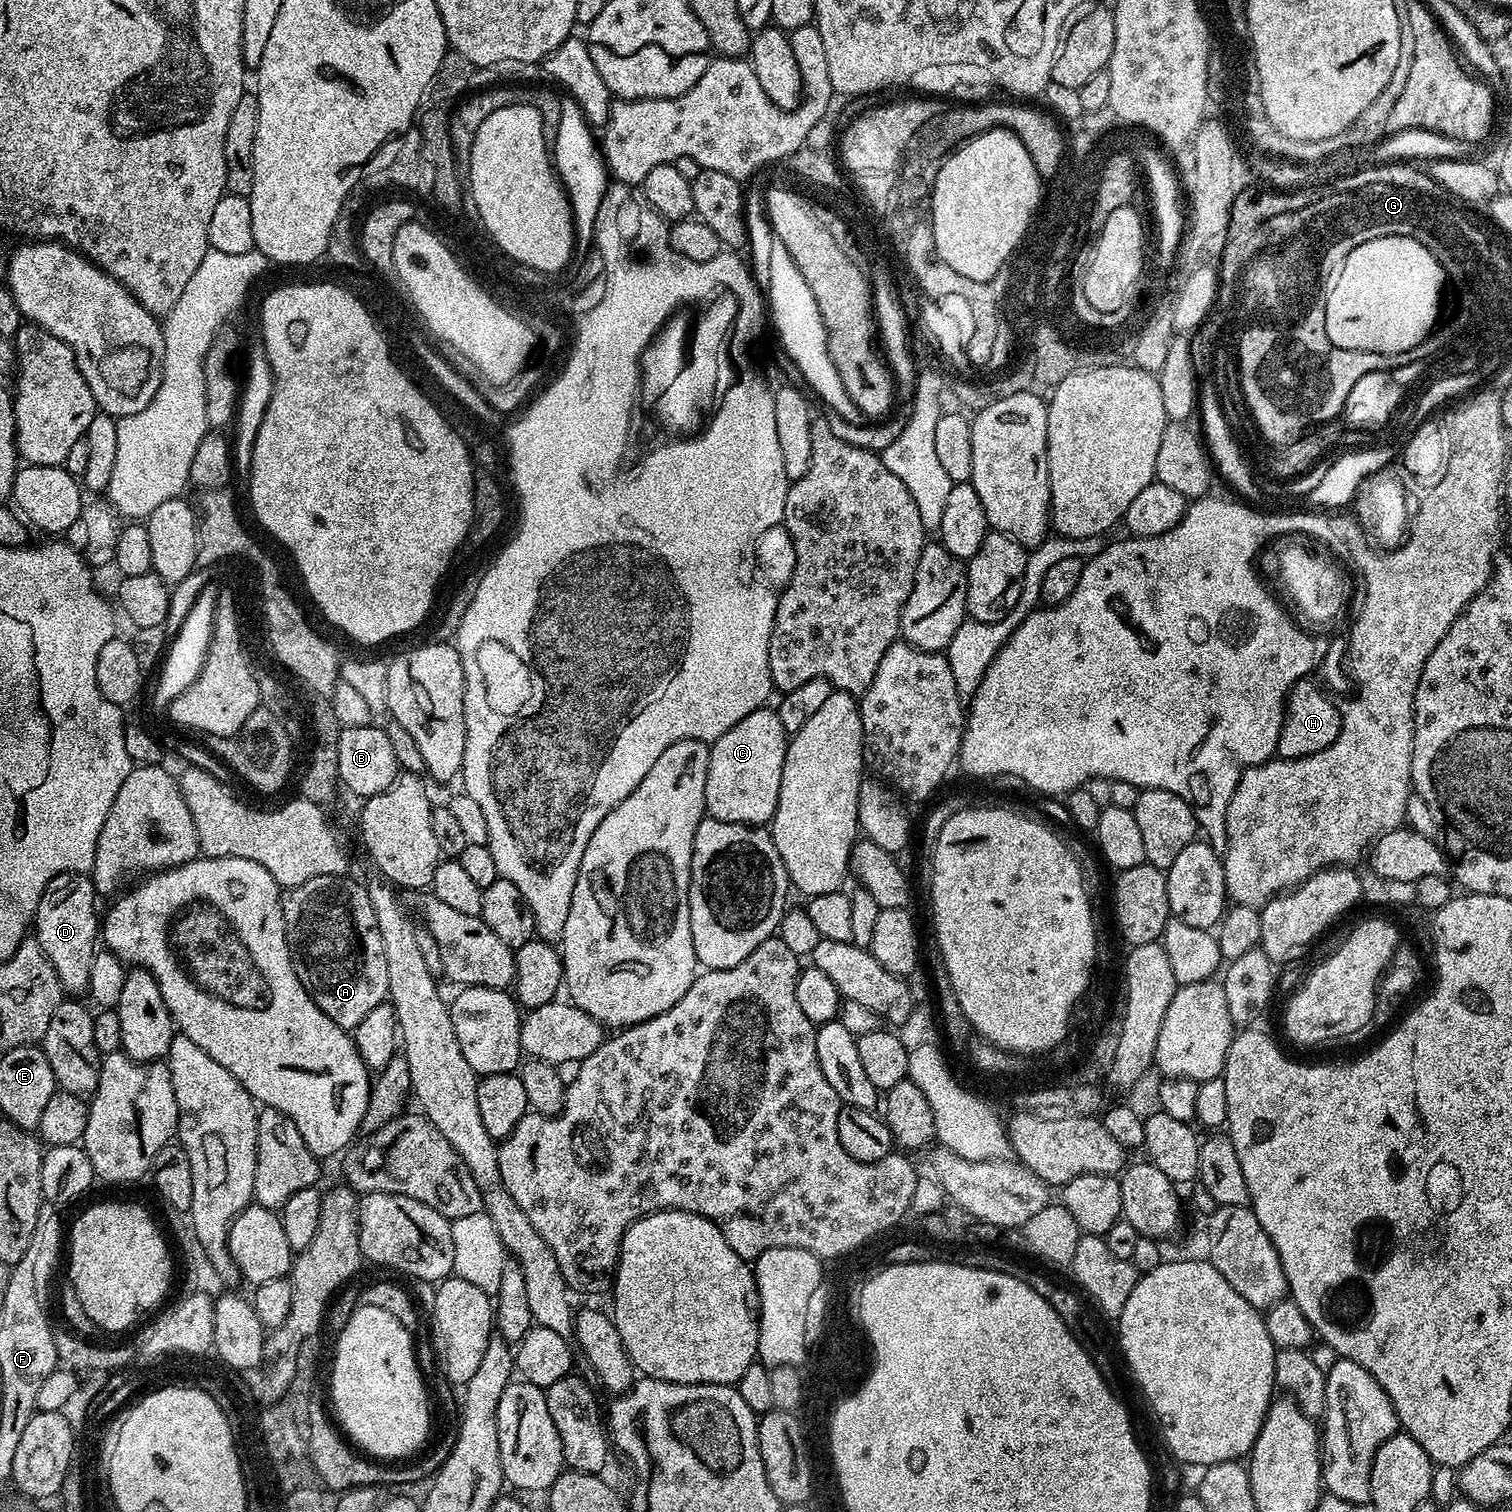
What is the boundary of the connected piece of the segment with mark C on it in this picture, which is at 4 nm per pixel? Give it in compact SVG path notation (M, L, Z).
M761 706L747 712L742 722L730 726L726 734L711 741L704 795L707 815L713 820L735 824L767 825L778 806L778 790L789 739L778 712Z

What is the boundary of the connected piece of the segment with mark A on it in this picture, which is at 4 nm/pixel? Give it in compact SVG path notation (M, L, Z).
M347 875L319 876L283 893L280 905L288 949L312 1000L342 1029L354 1030L388 997L386 946L365 885Z

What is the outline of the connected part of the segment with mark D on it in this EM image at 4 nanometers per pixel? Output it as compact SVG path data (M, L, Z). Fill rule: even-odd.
M63 872L50 878L38 902L34 939L42 946L46 958L50 958L60 985L68 994L88 992L90 966L94 962L98 941L102 936L102 916L99 911L96 913L96 900L98 901L98 893L91 875L83 872Z

